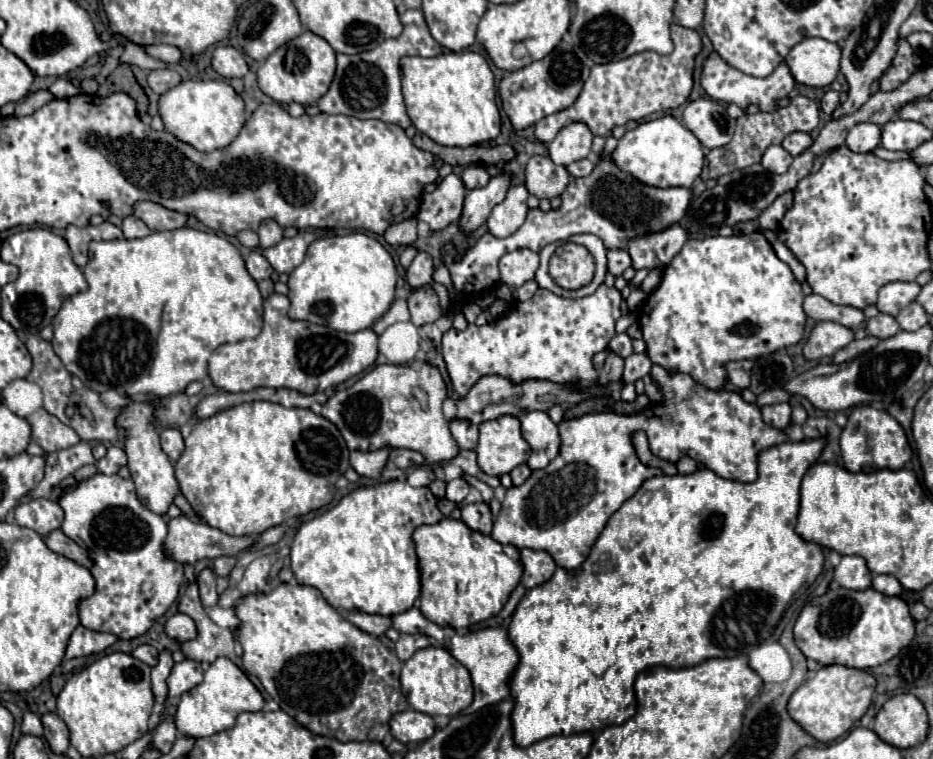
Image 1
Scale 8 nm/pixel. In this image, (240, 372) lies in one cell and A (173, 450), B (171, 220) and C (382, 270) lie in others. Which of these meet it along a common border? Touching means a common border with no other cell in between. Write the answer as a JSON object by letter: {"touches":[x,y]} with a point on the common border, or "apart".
{"A":"apart","B":"apart","C":{"touches":[320,324]}}

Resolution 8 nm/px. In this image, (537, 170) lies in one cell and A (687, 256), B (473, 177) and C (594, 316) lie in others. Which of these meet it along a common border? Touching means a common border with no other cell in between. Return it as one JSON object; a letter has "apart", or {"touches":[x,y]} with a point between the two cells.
{"A":"apart","B":"apart","C":"apart"}

